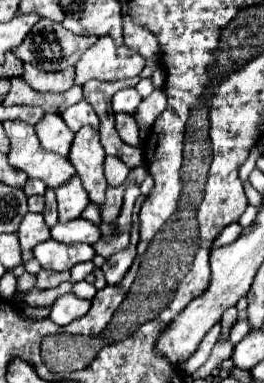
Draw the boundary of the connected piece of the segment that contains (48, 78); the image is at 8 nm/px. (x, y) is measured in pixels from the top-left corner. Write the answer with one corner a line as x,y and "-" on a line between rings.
25,63
25,75
23,75
25,83
41,93
63,93
73,85
73,77
75,77
73,67
67,67
65,71
57,73
45,73
29,63

